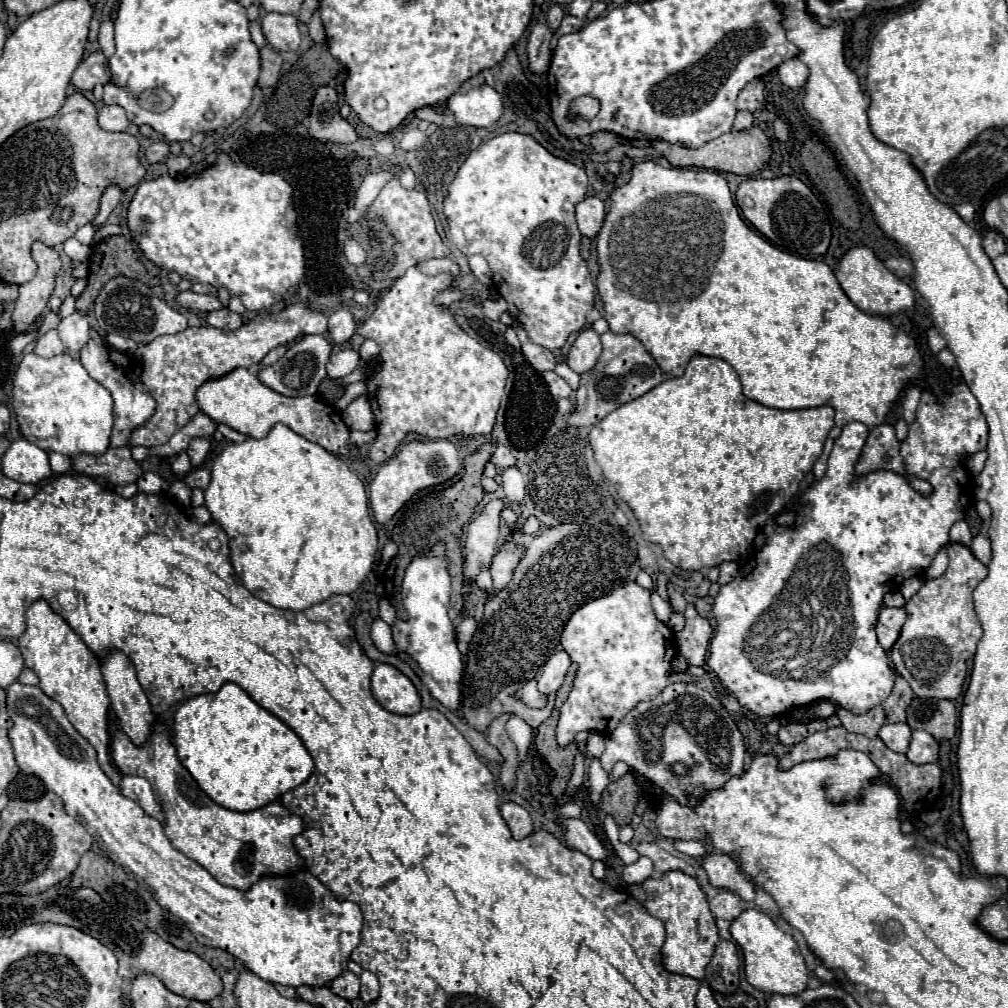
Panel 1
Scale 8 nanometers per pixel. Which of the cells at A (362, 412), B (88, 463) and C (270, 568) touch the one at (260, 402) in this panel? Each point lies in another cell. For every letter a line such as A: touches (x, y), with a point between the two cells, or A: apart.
A: touches (344, 422)
B: apart
C: touches (297, 434)

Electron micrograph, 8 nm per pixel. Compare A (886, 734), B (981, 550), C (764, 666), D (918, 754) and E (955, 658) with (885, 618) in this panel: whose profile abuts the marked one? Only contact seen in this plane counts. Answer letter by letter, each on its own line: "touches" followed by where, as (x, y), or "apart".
A: apart
B: apart
C: touches (876, 634)
D: apart
E: touches (901, 628)

